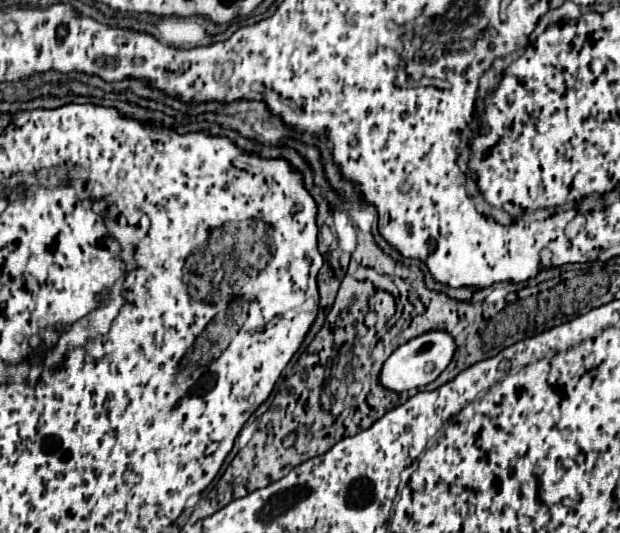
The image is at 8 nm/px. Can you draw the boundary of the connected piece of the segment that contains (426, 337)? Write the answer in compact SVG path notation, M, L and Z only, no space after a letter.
M428 331L404 345L400 345L384 363L378 381L384 389L402 393L402 391L410 391L410 389L424 389L428 383L432 383L452 361L454 355L454 339L452 335L448 335L446 331Z

